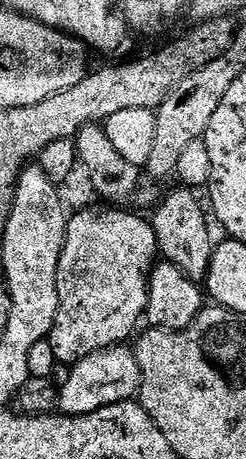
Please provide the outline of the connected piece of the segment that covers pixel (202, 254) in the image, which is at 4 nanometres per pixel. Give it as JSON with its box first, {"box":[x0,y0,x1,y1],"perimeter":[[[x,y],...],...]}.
{"box":[150,186,216,282],"perimeter":[[[175,186],[168,196],[166,193],[155,205],[150,221],[162,259],[179,268],[189,279],[203,282],[207,278],[216,241],[211,240],[211,228],[207,225],[208,213],[199,209],[199,200],[195,196],[198,195],[192,189]]]}

